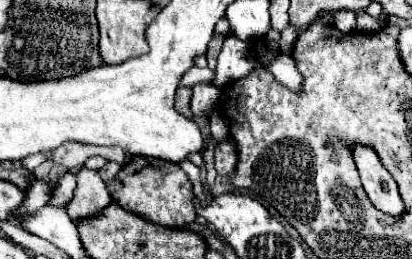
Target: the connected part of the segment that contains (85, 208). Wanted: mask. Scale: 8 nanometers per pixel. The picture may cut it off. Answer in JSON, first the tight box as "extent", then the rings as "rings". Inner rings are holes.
{"extent":[67,167,113,221],"rings":[[[83,167],[77,171],[77,189],[75,197],[67,205],[67,213],[73,221],[91,219],[93,215],[101,215],[101,211],[109,207],[111,201],[113,199],[109,195],[109,189],[101,181],[99,173]]]}

